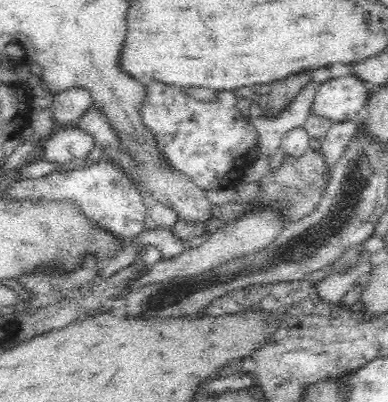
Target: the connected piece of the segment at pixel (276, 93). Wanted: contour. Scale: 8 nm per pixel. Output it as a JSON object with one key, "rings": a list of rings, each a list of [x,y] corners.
{"rings":[[[302,71],[291,74],[284,80],[273,82],[269,93],[269,108],[267,117],[276,118],[302,90],[305,84],[310,82],[312,71]]]}

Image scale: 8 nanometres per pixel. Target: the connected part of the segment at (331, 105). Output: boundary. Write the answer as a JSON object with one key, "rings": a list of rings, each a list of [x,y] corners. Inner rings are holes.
{"rings":[[[354,75],[328,79],[316,85],[311,112],[332,122],[350,120],[357,123],[358,114],[367,105],[370,96],[365,85]]]}

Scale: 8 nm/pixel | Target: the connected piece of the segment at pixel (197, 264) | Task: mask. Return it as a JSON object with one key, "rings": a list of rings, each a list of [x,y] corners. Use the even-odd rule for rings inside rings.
{"rings":[[[250,209],[243,212],[237,219],[220,227],[215,234],[212,234],[204,244],[198,247],[186,248],[185,251],[168,260],[161,259],[157,263],[146,267],[126,288],[125,292],[138,290],[146,284],[154,284],[170,280],[172,278],[188,278],[204,274],[212,268],[222,266],[224,262],[234,258],[240,258],[248,254],[265,250],[281,234],[285,226],[284,219],[276,209]]]}

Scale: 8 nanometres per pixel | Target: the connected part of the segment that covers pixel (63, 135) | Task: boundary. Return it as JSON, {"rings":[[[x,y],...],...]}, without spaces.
{"rings":[[[78,127],[58,128],[40,146],[39,156],[44,161],[63,165],[89,154],[95,146],[94,138]]]}

